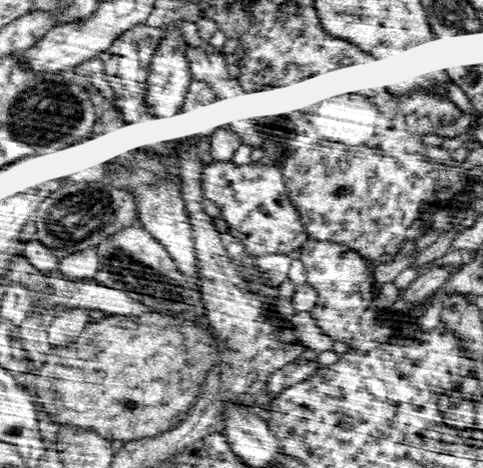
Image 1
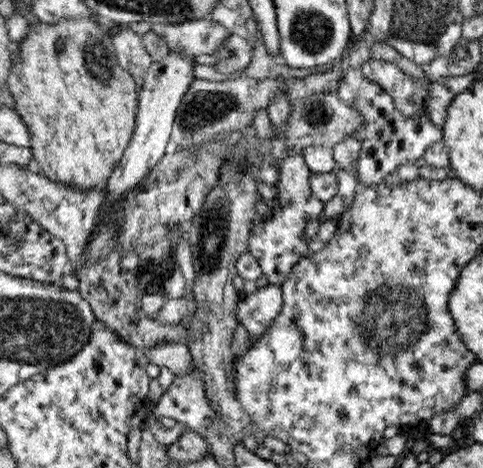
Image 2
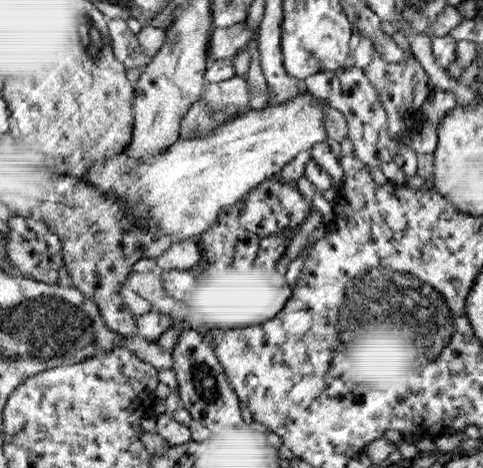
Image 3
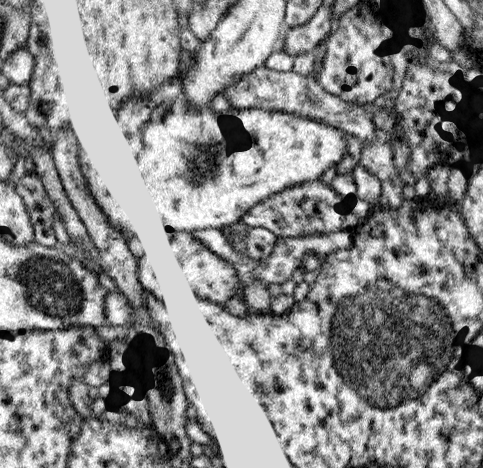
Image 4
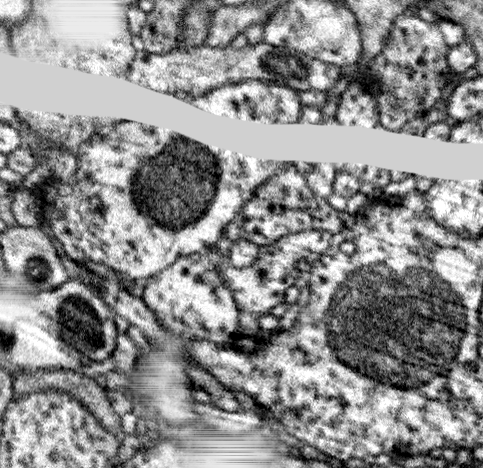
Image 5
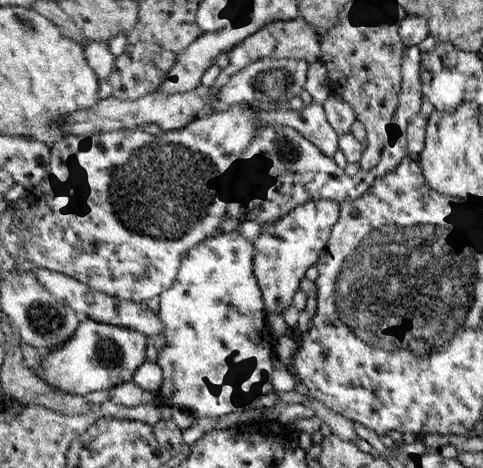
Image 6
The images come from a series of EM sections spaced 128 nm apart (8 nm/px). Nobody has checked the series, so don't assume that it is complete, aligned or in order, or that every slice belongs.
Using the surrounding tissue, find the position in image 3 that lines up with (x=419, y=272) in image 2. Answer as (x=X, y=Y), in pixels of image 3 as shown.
(x=421, y=279)

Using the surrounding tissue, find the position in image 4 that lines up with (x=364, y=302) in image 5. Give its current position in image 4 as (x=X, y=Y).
(x=370, y=315)

